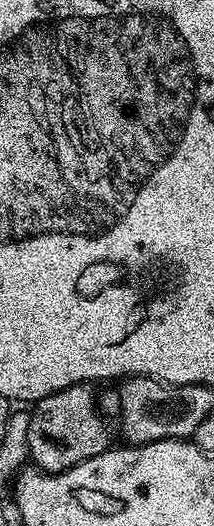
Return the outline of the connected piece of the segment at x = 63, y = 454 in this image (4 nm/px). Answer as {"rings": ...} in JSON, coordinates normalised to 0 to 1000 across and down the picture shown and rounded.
{"rings":[[[421,728],[322,730],[304,741],[266,741],[159,770],[136,810],[136,856],[178,895],[294,897],[495,861],[523,842],[519,821],[444,770],[425,738]]]}

